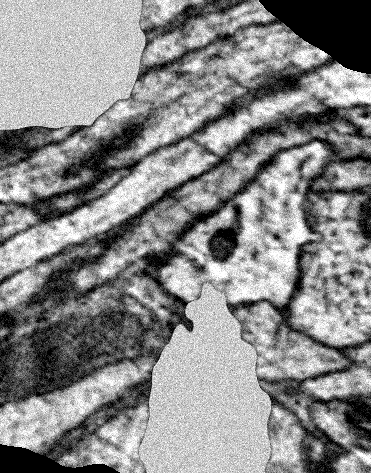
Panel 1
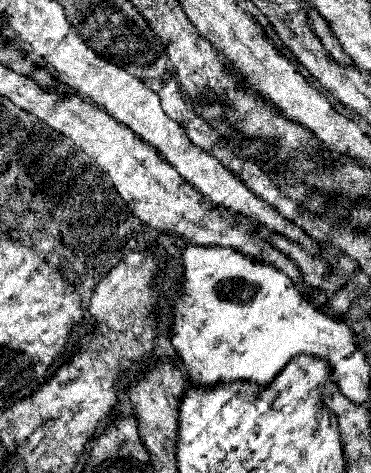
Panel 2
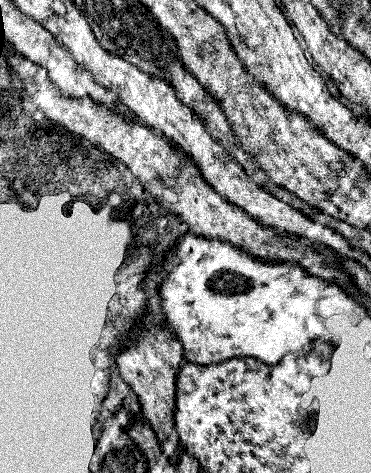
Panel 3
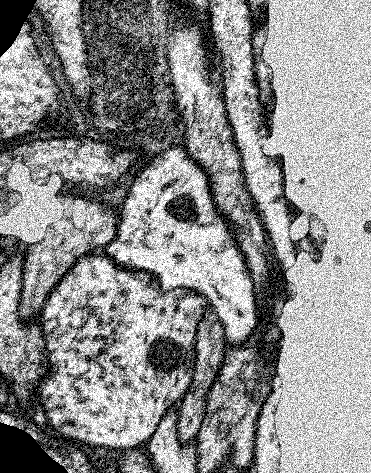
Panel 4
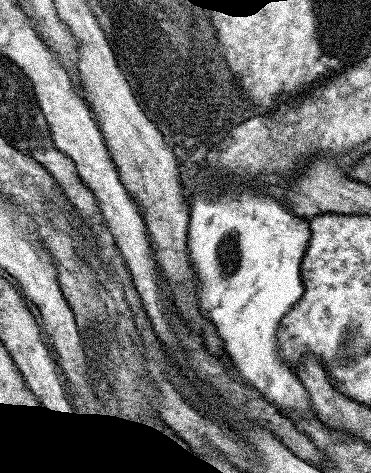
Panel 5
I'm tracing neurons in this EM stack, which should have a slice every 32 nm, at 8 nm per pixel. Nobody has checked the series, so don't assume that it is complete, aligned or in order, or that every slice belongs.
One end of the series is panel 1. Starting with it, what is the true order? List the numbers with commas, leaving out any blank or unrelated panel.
1, 4, 3, 5, 2

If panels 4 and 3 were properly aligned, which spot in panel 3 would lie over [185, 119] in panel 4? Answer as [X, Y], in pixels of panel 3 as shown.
[177, 209]

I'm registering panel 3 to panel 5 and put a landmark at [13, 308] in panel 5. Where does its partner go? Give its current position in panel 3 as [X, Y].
[336, 67]

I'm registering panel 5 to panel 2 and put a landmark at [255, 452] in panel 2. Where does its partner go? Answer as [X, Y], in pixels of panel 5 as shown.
[365, 287]

